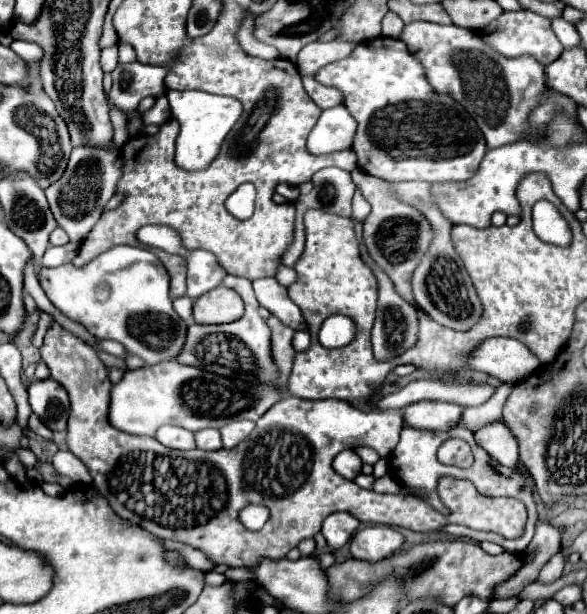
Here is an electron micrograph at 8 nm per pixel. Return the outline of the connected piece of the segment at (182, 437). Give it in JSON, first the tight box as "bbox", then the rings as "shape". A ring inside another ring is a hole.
{"bbox":[156,425,194,449],"shape":[[[162,425],[156,433],[156,439],[170,449],[194,449],[194,433],[176,425]]]}

